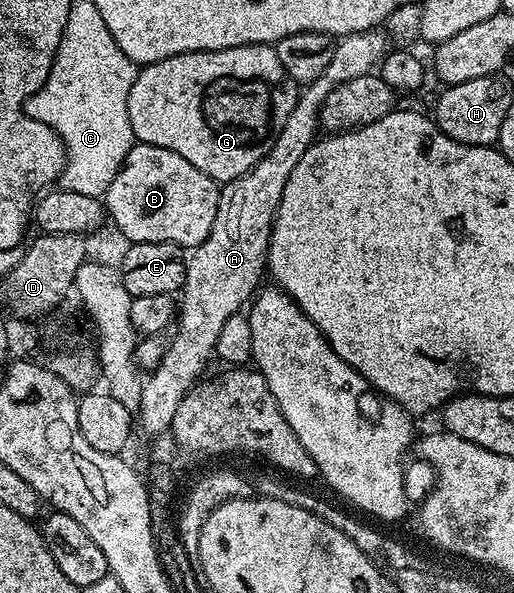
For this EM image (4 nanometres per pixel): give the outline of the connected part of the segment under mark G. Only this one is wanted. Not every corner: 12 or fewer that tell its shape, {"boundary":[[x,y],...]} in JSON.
{"boundary":[[273,46],[147,63],[139,143],[219,185],[276,145],[300,94]]}

